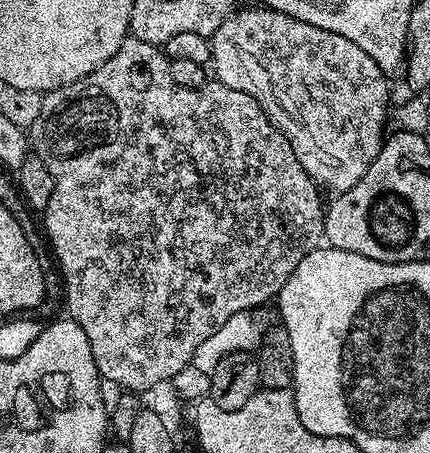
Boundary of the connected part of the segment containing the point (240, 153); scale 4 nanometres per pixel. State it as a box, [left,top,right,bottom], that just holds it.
[28,36,324,391]

